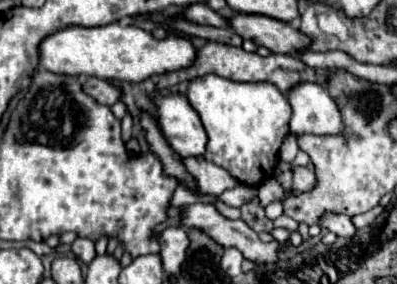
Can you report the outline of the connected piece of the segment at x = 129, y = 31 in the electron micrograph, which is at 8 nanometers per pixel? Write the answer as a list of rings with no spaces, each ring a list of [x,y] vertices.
[[[109,23],[105,27],[67,27],[63,31],[57,31],[55,35],[49,35],[41,43],[41,69],[47,69],[57,75],[89,75],[97,79],[113,79],[113,81],[129,81],[129,83],[141,83],[153,75],[173,73],[179,69],[187,69],[197,59],[197,49],[187,37],[179,35],[167,35],[165,39],[155,39],[149,31],[143,31],[135,25],[121,25],[121,23]]]

